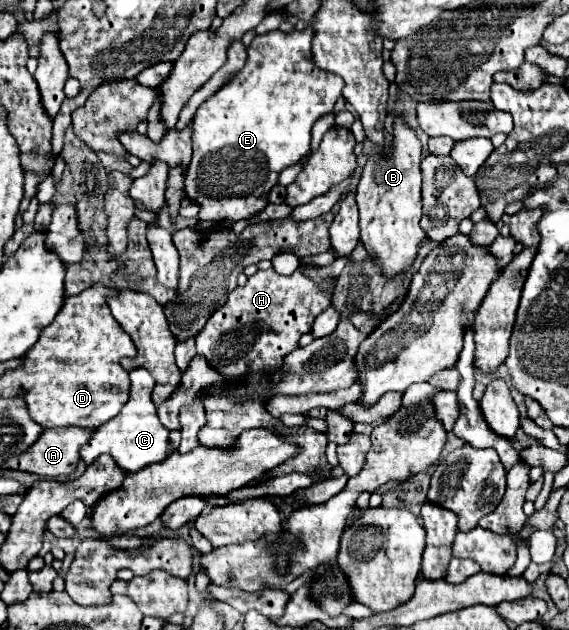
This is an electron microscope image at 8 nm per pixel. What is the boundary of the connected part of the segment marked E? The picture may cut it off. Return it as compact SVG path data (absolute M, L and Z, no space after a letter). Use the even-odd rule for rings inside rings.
M313 28L257 34L247 48L249 58L241 76L235 76L225 88L197 108L193 122L193 160L189 164L189 174L185 176L185 192L193 202L203 206L199 212L201 220L241 220L263 210L267 206L269 190L277 184L279 172L297 164L311 150L313 124L323 114L333 112L333 106L343 96L345 88L341 76L315 66L311 52L313 36Z

